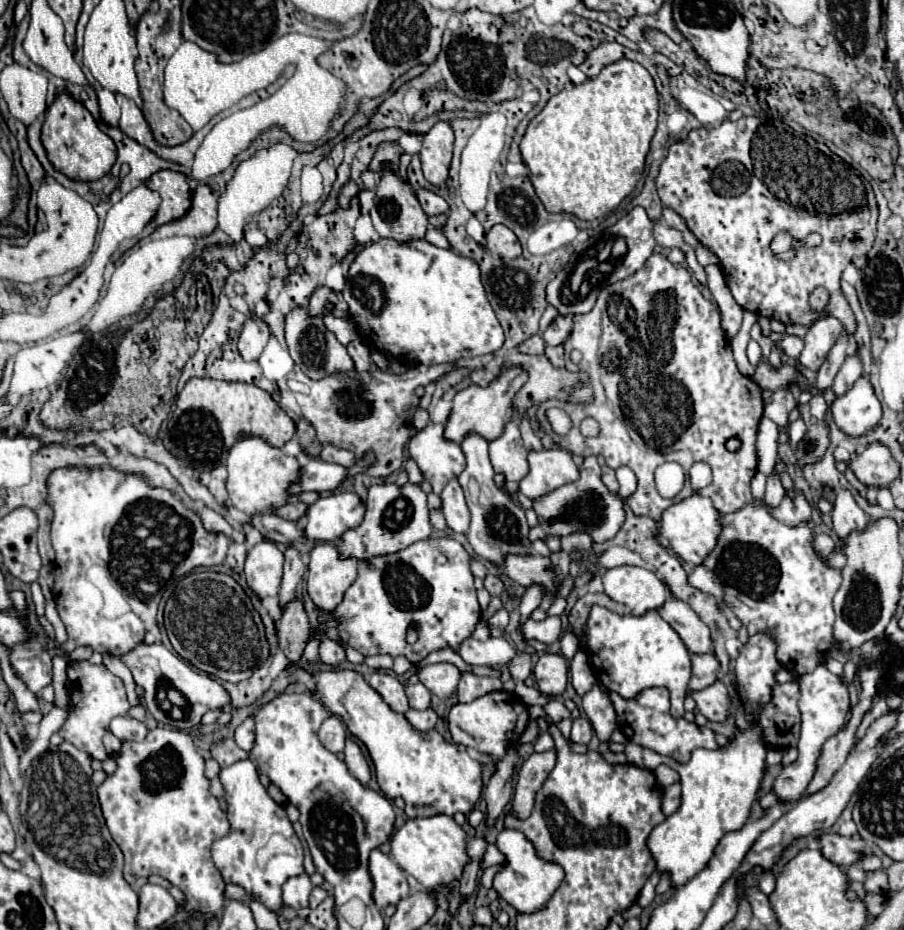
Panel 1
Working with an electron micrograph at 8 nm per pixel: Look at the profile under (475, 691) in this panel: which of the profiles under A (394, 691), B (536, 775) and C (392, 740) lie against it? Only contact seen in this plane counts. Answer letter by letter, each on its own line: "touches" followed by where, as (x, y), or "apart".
A: apart
B: apart
C: apart

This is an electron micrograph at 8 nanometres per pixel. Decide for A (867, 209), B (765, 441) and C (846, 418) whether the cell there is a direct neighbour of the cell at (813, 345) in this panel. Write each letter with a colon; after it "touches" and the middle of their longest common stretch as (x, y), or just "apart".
A: touches (832, 317)
B: apart
C: apart

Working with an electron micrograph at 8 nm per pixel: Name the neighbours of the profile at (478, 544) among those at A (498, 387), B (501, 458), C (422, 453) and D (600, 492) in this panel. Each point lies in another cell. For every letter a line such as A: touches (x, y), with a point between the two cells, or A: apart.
A: touches (477, 434)
B: touches (489, 459)
C: touches (465, 461)
D: touches (528, 535)

